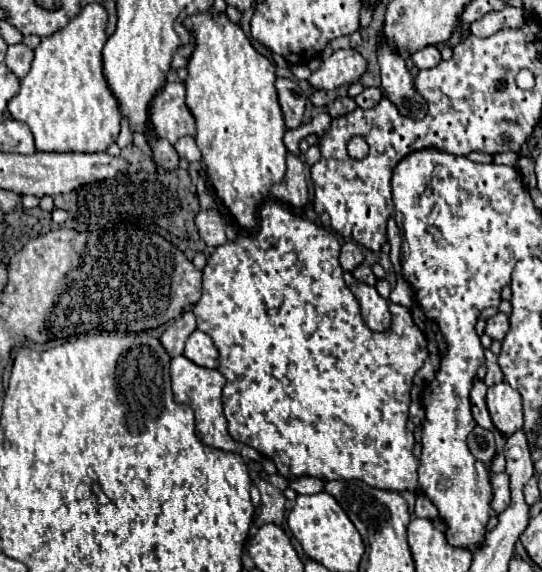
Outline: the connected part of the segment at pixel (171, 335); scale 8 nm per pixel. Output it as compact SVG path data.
M183 312L179 318L171 320L167 330L161 334L161 344L165 346L165 350L171 356L179 356L183 354L183 346L185 340L189 338L189 334L195 330L195 316L191 312Z

